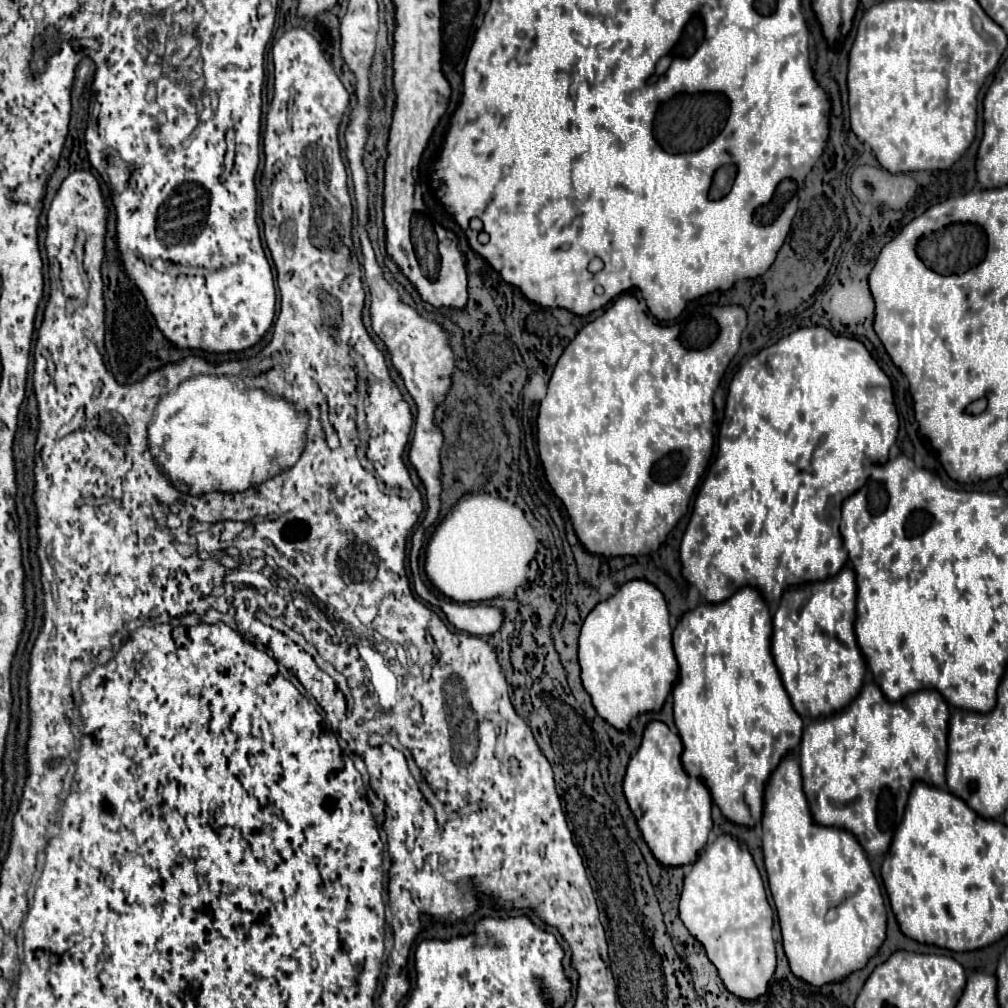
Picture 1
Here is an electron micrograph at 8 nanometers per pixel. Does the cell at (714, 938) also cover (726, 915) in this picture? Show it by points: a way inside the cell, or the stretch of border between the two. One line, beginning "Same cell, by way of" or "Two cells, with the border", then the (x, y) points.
Same cell, by way of (721, 927)

